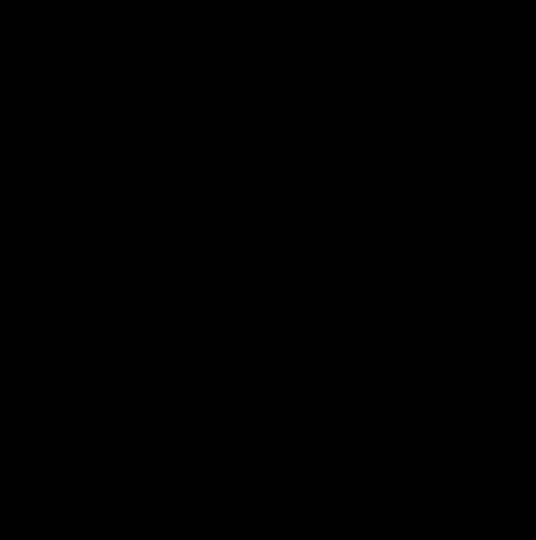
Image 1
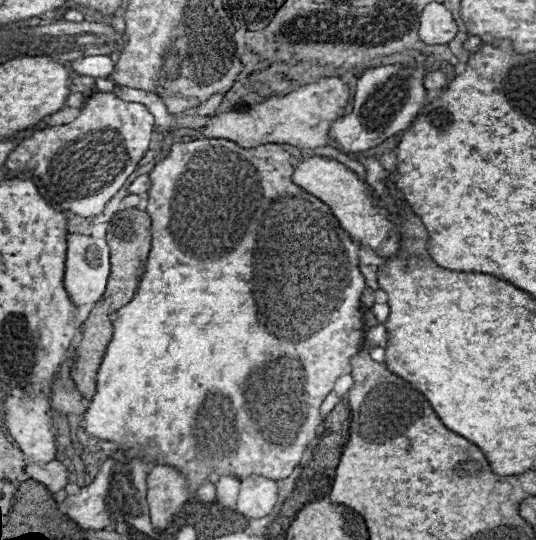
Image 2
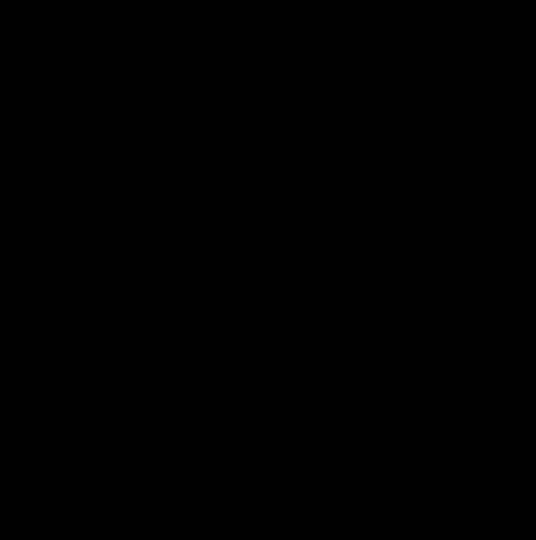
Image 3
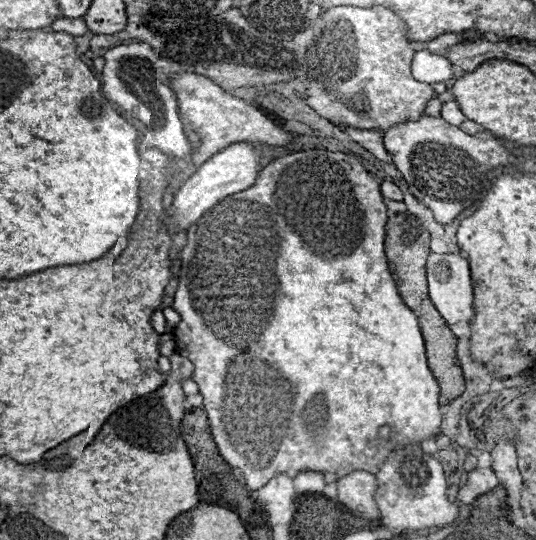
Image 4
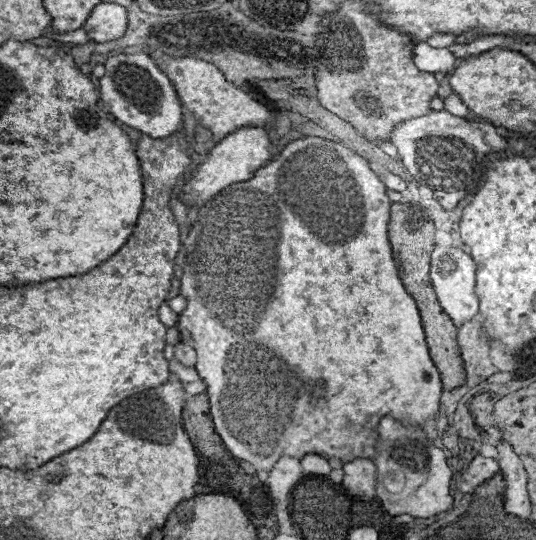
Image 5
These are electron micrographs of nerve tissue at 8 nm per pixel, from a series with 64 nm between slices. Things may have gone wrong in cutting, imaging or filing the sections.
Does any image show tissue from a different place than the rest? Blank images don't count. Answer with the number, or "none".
none

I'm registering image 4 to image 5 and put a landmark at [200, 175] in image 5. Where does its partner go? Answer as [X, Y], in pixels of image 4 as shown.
[198, 185]

